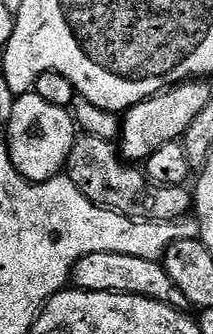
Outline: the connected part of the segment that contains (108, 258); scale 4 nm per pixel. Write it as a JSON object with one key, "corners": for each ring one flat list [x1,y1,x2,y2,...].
{"corners":[[91,253,83,257,75,265,71,283,78,291,94,291,95,293,123,293,124,295,146,295,151,301,169,303,176,311,190,310,187,297,167,277,164,262,143,257,131,257,123,253]]}

